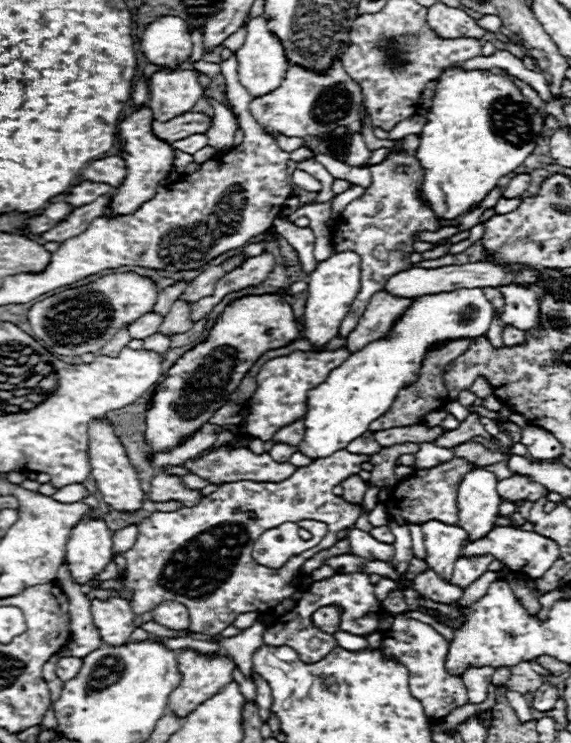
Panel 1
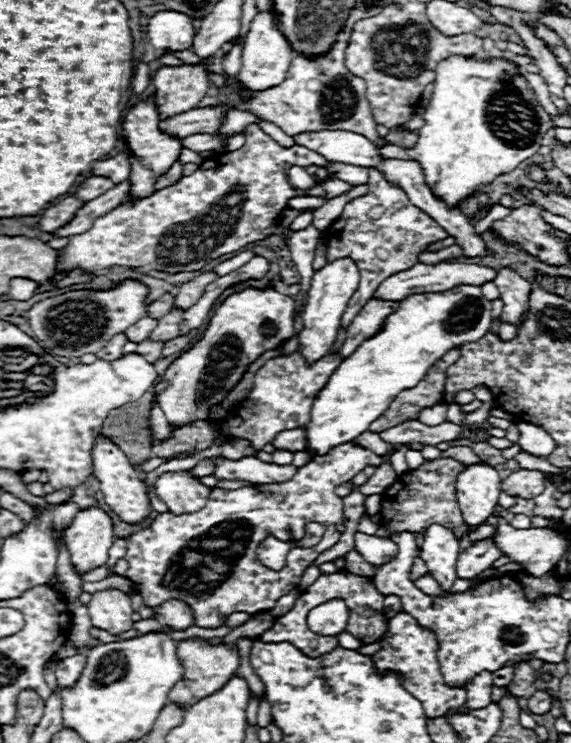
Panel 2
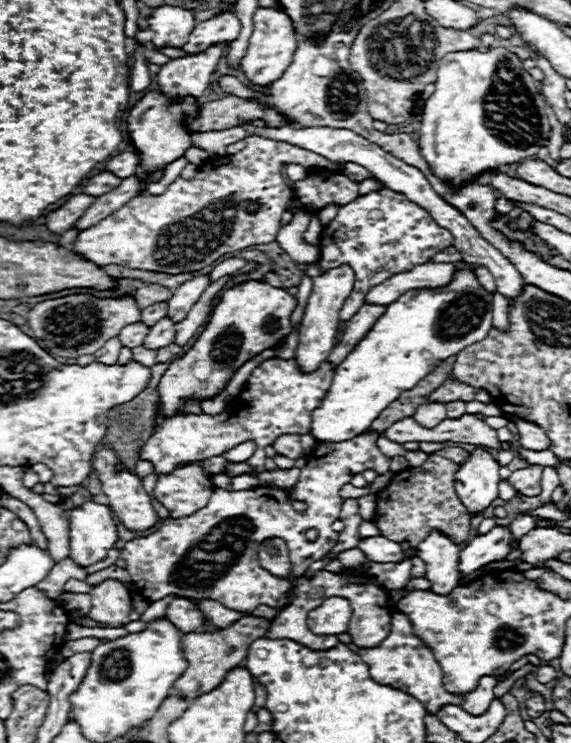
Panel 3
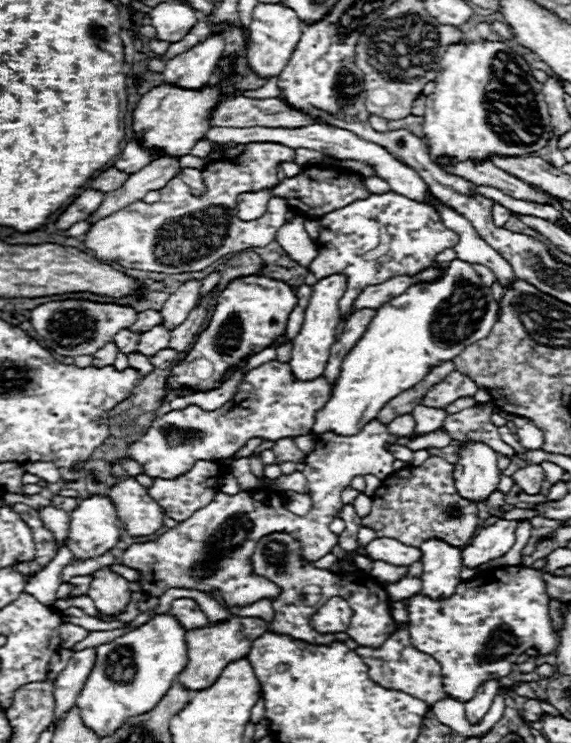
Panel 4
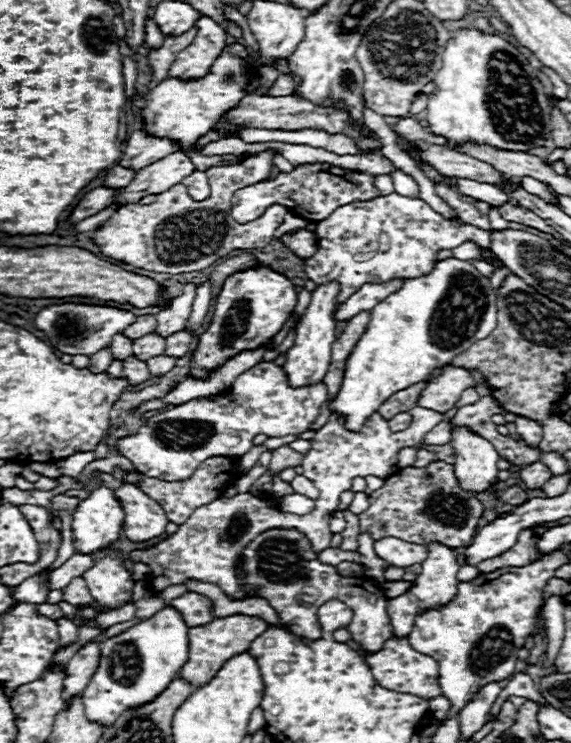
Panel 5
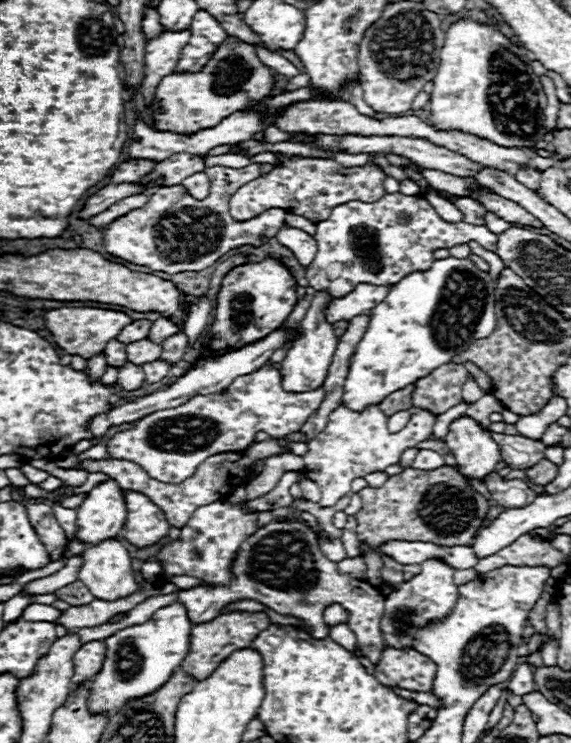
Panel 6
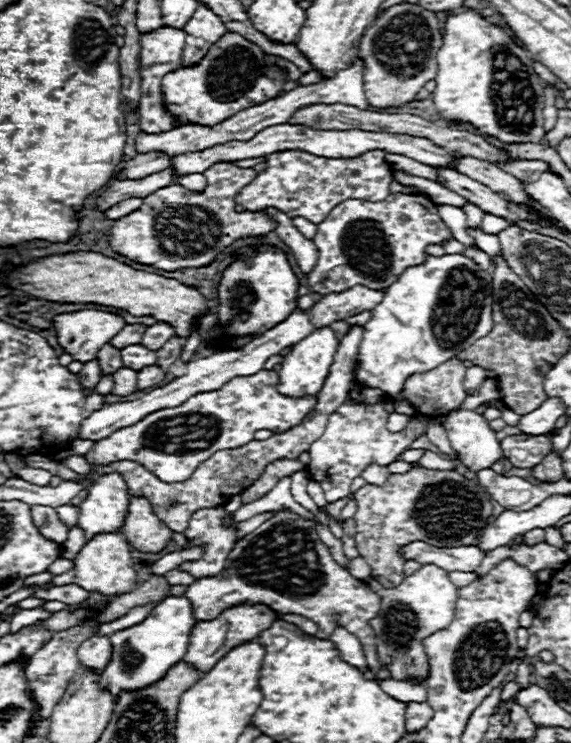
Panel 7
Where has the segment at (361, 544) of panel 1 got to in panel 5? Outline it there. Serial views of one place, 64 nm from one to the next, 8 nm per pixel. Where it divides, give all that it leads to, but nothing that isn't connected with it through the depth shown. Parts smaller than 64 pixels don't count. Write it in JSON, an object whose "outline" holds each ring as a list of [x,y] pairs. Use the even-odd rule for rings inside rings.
{"outline":[[[382,538],[382,540],[376,540],[374,542],[374,552],[386,564],[392,564],[392,566],[398,566],[398,568],[420,564],[428,556],[428,552],[426,552],[424,546],[412,544],[412,542],[404,542],[400,538]]]}

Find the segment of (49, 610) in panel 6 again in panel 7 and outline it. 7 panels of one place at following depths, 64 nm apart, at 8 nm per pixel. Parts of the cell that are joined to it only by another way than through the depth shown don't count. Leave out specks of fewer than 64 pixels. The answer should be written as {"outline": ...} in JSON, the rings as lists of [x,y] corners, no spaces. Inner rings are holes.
{"outline":[[[40,607],[33,609],[22,610],[12,618],[10,623],[9,633],[13,634],[24,626],[29,626],[38,620],[46,620],[51,617],[53,613],[43,610]]]}

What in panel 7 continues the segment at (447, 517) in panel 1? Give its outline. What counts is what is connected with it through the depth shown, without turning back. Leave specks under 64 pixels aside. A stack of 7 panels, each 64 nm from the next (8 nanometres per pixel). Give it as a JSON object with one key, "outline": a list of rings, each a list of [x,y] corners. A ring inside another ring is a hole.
{"outline":[[[410,468],[404,474],[390,474],[384,486],[362,486],[354,492],[354,498],[358,502],[354,514],[354,540],[360,556],[372,568],[372,578],[376,578],[384,588],[394,588],[404,578],[406,559],[398,556],[398,546],[414,540],[430,542],[434,546],[476,544],[480,530],[484,530],[492,514],[490,494],[456,470]]]}

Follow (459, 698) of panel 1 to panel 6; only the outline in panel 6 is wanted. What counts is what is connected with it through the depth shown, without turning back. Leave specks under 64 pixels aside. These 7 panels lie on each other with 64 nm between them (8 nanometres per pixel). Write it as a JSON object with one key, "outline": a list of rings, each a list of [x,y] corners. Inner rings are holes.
{"outline":[[[388,646],[374,666],[374,676],[390,688],[398,686],[412,692],[432,692],[436,664],[416,650],[396,650]]]}

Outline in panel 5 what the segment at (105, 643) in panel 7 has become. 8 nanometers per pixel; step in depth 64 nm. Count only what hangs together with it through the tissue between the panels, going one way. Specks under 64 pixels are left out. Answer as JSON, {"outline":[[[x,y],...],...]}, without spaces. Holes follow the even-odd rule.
{"outline":[[[86,644],[82,646],[68,662],[66,666],[66,676],[64,676],[64,690],[62,698],[70,702],[74,696],[82,694],[86,684],[90,682],[92,674],[98,668],[100,660],[100,646],[98,644]]]}

